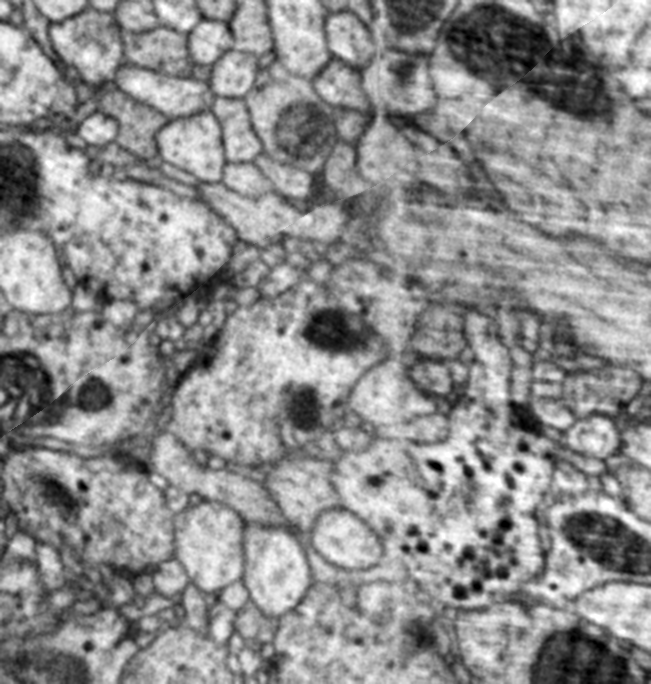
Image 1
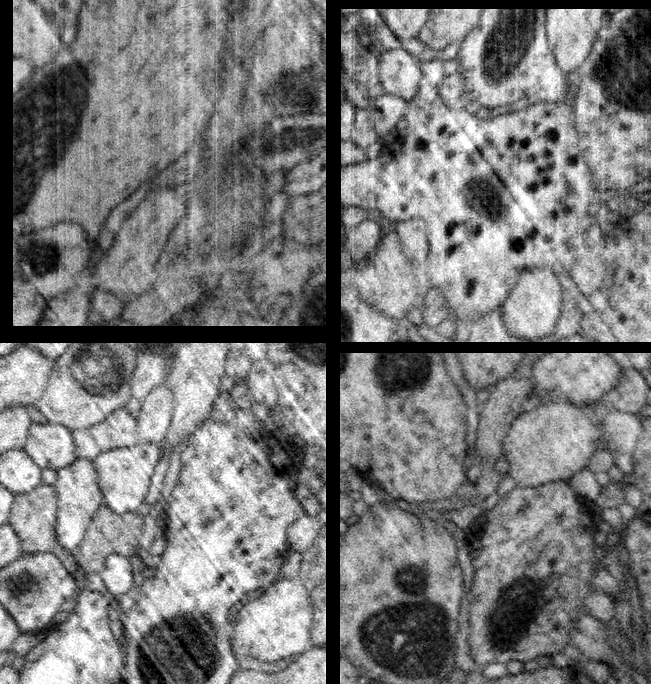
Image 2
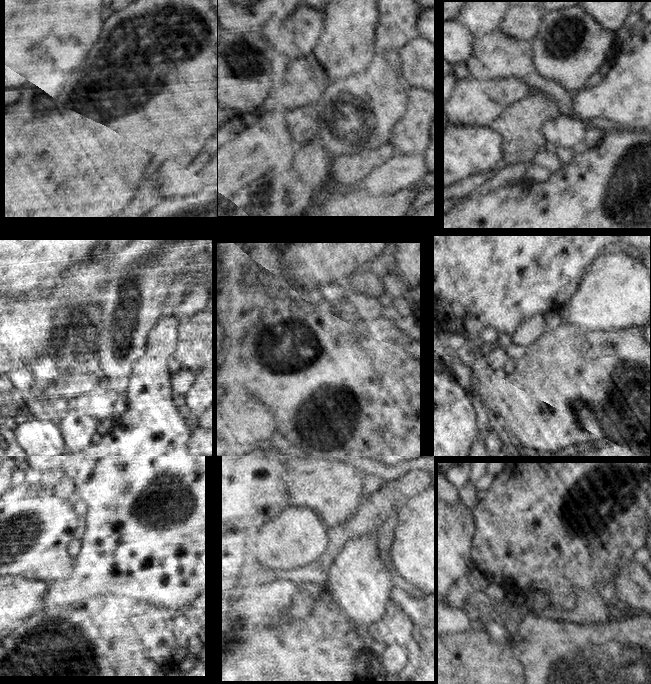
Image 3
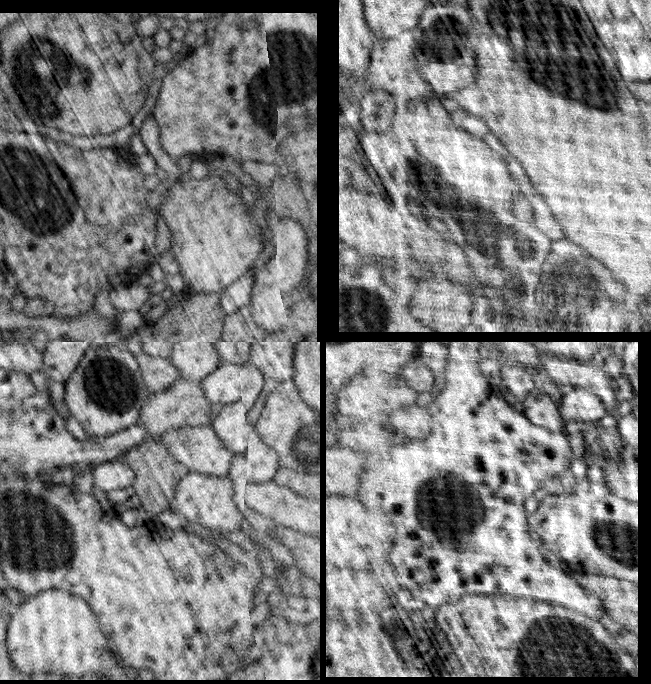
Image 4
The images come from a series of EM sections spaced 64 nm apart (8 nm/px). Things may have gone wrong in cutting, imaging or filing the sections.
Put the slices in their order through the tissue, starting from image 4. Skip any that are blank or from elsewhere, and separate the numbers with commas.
4, 3, 2, 1

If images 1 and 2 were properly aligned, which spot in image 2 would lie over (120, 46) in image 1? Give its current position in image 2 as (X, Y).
(33, 562)

